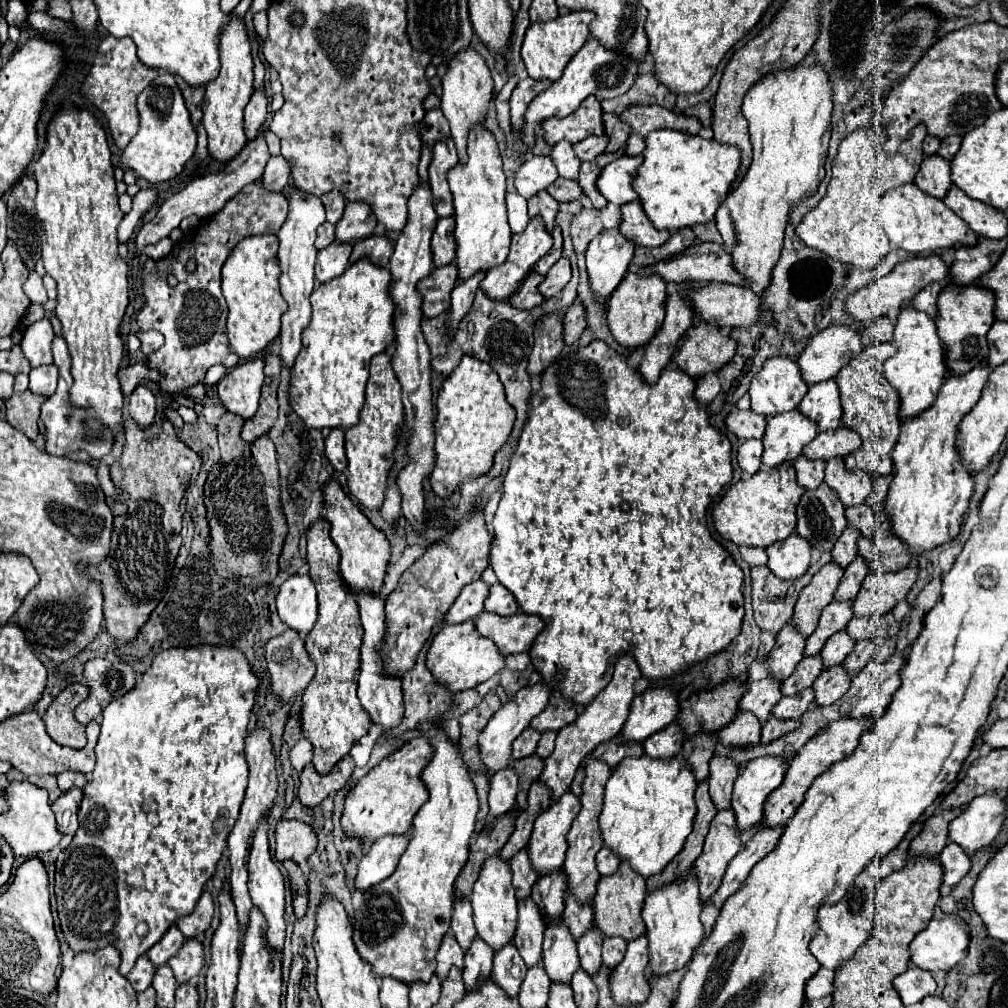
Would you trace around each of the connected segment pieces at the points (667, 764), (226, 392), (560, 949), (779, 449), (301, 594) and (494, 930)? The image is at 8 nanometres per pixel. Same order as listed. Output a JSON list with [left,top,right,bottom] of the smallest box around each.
[[600,755,696,877],[218,359,264,419],[544,921,580,983],[762,409,818,467],[276,575,318,639],[470,855,516,951]]

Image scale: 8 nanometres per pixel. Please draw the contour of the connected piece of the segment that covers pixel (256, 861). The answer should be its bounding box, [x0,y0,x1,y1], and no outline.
[248,819,284,955]

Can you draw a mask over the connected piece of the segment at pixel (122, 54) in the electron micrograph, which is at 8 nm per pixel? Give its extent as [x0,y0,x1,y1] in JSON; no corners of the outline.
[82,37,158,149]

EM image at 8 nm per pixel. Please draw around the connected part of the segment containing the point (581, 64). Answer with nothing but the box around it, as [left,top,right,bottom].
[522,39,638,151]

